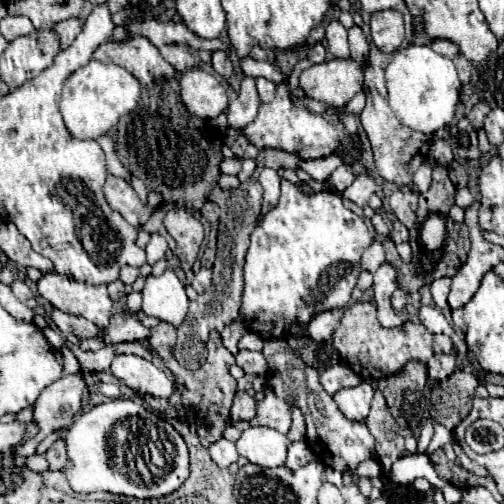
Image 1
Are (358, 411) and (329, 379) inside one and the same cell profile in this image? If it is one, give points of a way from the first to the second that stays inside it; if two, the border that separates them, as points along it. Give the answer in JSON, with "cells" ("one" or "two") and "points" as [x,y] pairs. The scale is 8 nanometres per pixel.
{"cells":"two","points":[[333,396],[334,394],[337,394],[339,391],[342,391],[342,388],[356,387],[363,381]]}

